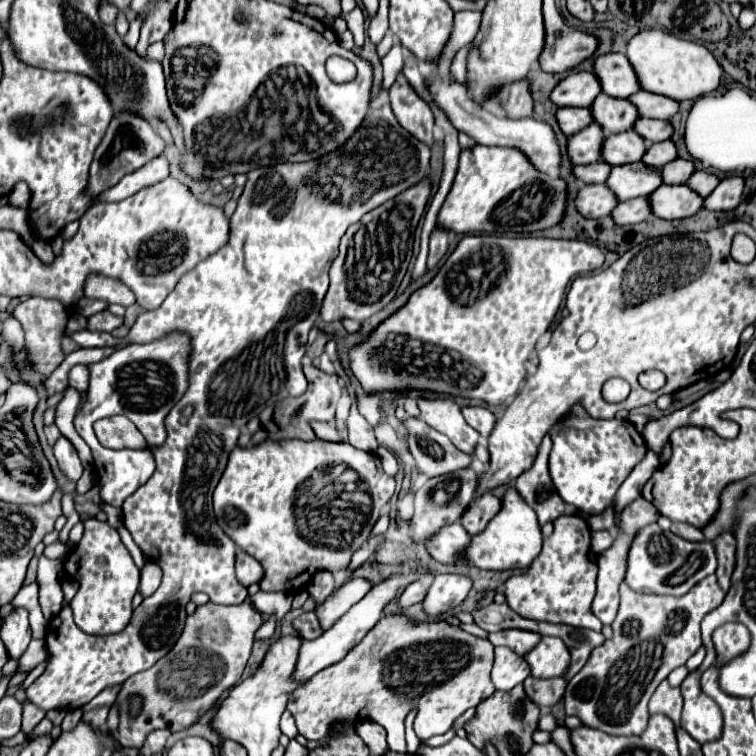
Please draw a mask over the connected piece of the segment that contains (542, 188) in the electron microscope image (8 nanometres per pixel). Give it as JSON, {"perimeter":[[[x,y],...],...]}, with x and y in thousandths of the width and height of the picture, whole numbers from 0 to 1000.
{"perimeter":[[[630,193],[627,198],[611,198],[608,220],[603,238],[579,280],[577,299],[603,310],[624,310],[624,307],[643,307],[643,310],[690,310],[730,302],[743,291],[749,270],[749,243],[741,235],[728,235],[698,214],[698,209],[680,198],[680,196],[643,196]]]}

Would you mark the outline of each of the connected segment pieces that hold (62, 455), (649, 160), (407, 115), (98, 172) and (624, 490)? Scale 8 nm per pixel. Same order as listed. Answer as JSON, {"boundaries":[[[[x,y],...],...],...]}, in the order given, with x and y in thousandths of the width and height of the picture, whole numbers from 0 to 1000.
{"boundaries":[[[[79,577],[71,587],[71,601],[74,601],[74,608],[79,614],[79,622],[93,632],[93,635],[103,635],[108,630],[108,611],[103,606],[103,598],[101,593],[95,590],[95,585],[85,577]]],[[[878,185],[878,188],[868,188],[868,190],[860,190],[857,201],[852,201],[852,217],[862,220],[862,222],[876,222],[878,217],[894,212],[897,204],[894,204],[894,193],[889,185]]],[[[532,95],[524,101],[524,108],[516,116],[516,135],[529,167],[556,188],[569,193],[574,188],[571,185],[574,151],[569,140],[550,124],[550,119],[542,114],[542,108]]],[[[153,148],[143,164],[135,188],[124,201],[116,254],[130,259],[130,254],[138,254],[148,249],[148,243],[156,243],[159,235],[167,233],[169,228],[180,228],[180,222],[188,222],[190,217],[196,217],[196,212],[212,206],[214,198],[217,198],[217,185],[188,153],[175,153],[175,148]]],[[[862,595],[854,598],[852,608],[833,624],[833,630],[825,635],[825,640],[820,643],[817,653],[815,653],[815,693],[820,688],[820,675],[841,656],[847,656],[847,648],[852,643],[852,638],[862,630],[862,624],[873,616],[870,601],[865,601]]]]}

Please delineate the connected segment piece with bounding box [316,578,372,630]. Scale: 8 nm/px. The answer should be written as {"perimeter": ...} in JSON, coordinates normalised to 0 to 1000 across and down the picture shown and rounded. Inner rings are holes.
{"perimeter":[[[463,765],[458,772],[447,775],[421,804],[418,815],[426,833],[434,833],[450,815],[455,815],[487,780],[492,778],[484,765]]]}

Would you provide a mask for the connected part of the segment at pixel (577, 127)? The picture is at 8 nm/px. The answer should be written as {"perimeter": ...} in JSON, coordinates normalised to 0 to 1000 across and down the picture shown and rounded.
{"perimeter":[[[738,143],[735,159],[738,159],[741,172],[749,180],[757,180],[757,177],[767,175],[770,169],[775,169],[783,161],[783,153],[780,153],[778,143]]]}

